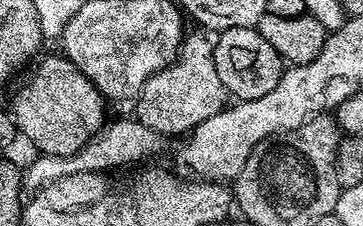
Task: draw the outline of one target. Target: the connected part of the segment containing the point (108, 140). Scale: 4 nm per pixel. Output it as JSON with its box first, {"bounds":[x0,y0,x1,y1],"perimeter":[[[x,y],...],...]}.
{"bounds":[22,118,168,193],"perimeter":[[[135,118],[120,119],[107,122],[99,132],[95,133],[90,140],[84,144],[78,152],[70,156],[46,156],[39,154],[28,169],[22,173],[23,188],[30,193],[35,193],[49,184],[54,183],[68,175],[80,172],[109,172],[122,165],[138,163],[150,158],[152,155],[160,154],[168,144],[166,135],[146,127],[145,124]]]}

